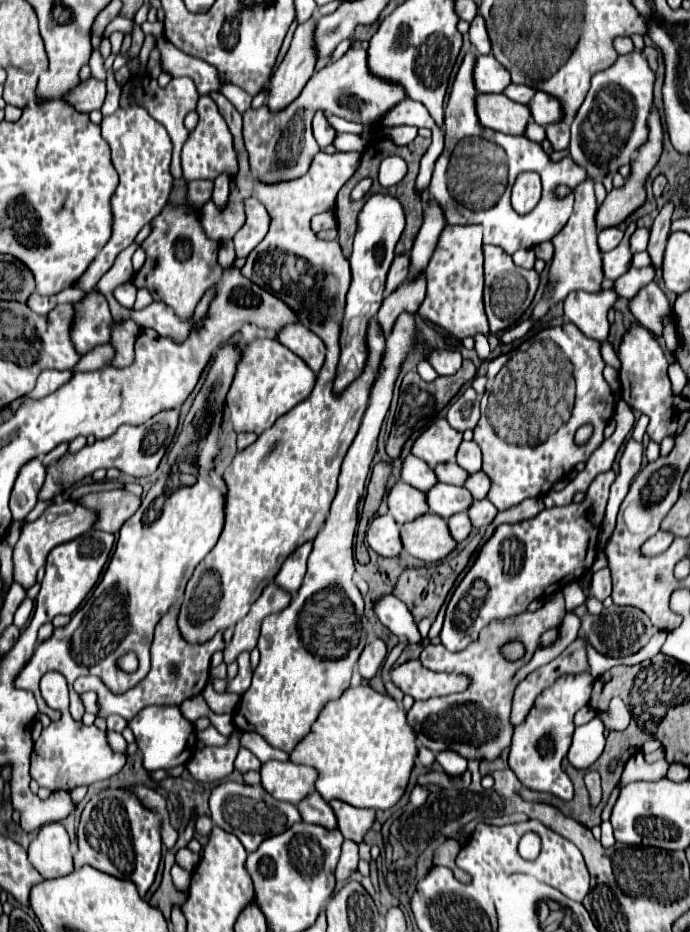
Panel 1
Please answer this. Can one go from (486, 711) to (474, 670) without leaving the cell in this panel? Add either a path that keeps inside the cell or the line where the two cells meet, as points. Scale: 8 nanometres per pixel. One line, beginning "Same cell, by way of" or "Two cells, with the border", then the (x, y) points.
Same cell, by way of (481, 691)

